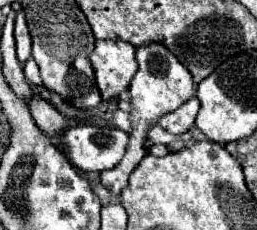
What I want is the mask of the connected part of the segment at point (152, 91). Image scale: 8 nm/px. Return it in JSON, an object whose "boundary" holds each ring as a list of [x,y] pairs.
{"boundary":[[[146,43],[136,47],[136,59],[138,59],[138,73],[134,75],[130,83],[130,105],[132,111],[130,121],[132,121],[132,131],[128,133],[128,145],[126,145],[126,155],[120,159],[120,163],[114,169],[106,169],[100,173],[102,185],[112,193],[118,195],[126,185],[130,173],[136,169],[136,165],[142,161],[146,155],[146,141],[148,141],[148,129],[158,123],[160,117],[166,113],[172,113],[178,109],[184,101],[188,101],[194,95],[194,83],[190,71],[174,57],[174,53],[162,45],[162,43]]]}

